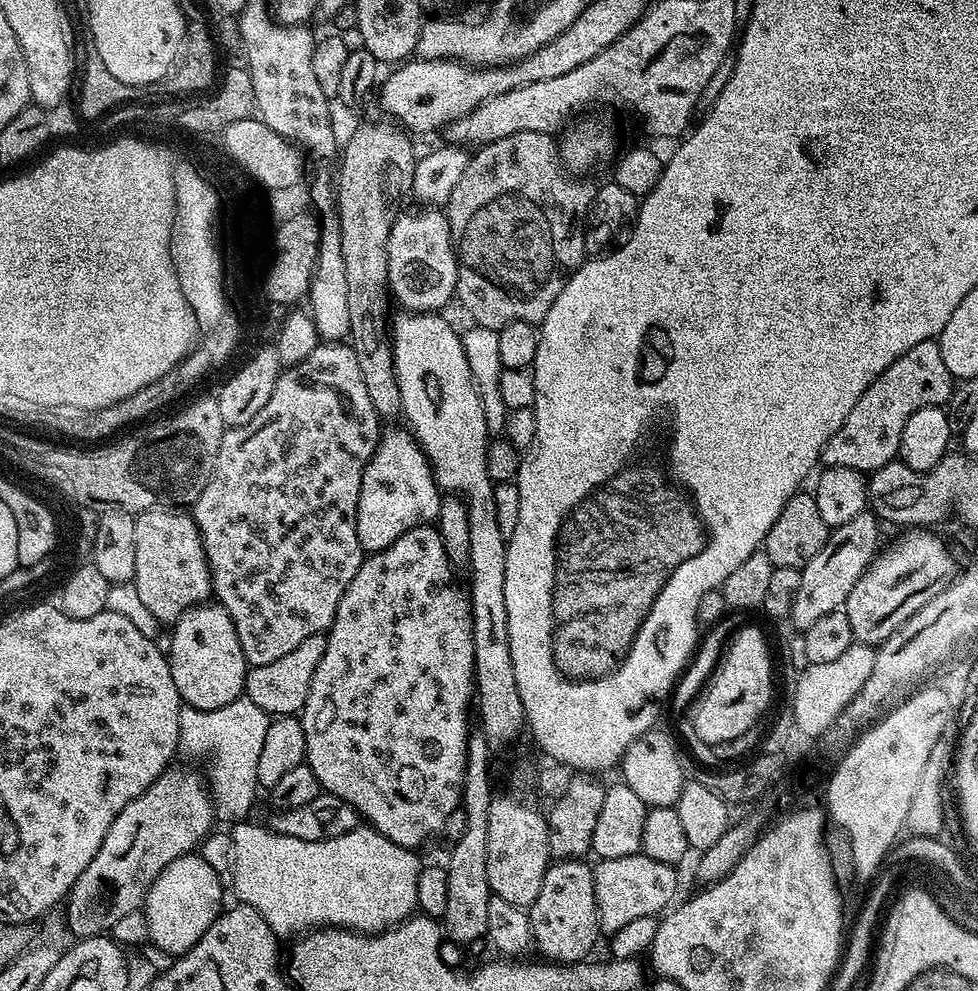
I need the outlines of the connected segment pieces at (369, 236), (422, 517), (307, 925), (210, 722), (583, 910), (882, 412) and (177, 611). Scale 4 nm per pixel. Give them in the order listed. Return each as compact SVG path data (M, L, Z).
M384 120L362 125L349 138L348 145L345 148L343 145L338 156L340 173L334 176L334 195L336 214L340 217L346 286L350 286L350 330L347 339L358 358L358 370L362 370L366 394L370 394L374 410L382 418L388 418L401 415L388 316L388 243L390 230L398 215L396 203L412 187L418 152L412 149L413 137L405 129Z
M407 427L392 428L383 433L380 443L369 455L364 466L358 506L356 507L356 533L365 553L386 550L406 530L420 524L431 525L437 519L442 499L441 489L436 487L432 468L423 450Z
M244 824L241 828L231 829L230 835L234 842L234 870L232 871L231 891L236 891L236 900L242 904L250 905L270 926L270 930L275 932L277 937L295 937L297 934L307 933L309 930L318 928L351 928L354 932L367 932L375 934L383 932L389 928L395 928L409 916L417 911L416 899L418 898L418 874L422 867L422 861L416 857L417 853L411 848L403 848L390 838L386 838L371 826L361 826L342 834L338 838L330 838L322 842L302 842L302 838L290 838L289 836L279 836L272 831L271 827L259 828L256 824Z
M241 698L218 710L198 710L181 707L178 714L179 751L208 763L206 783L214 805L214 812L220 816L244 816L256 800L256 763L262 755L262 742L270 723L268 713L254 702Z
M580 858L549 863L542 878L542 890L538 890L538 898L530 905L528 921L532 924L535 951L540 951L544 955L541 957L549 961L561 964L583 961L596 939L602 936L592 868L584 863Z
M939 339L923 340L918 346L910 346L902 358L898 358L858 398L854 410L846 414L846 422L826 442L822 453L825 465L837 468L846 466L865 474L878 471L890 461L897 459L902 430L910 414L918 414L923 408L939 408L947 405L952 397L954 377L946 370Z
M148 508L136 516L134 574L134 589L141 606L165 626L175 624L184 611L205 603L213 595L202 534L187 511Z

